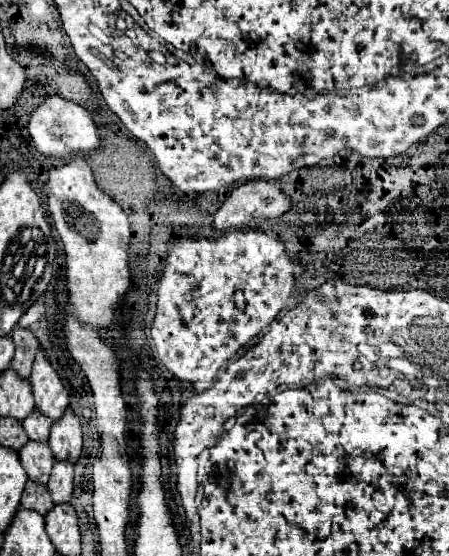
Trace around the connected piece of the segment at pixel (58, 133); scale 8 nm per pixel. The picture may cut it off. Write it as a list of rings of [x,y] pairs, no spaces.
[[[54,93],[46,95],[46,99],[30,115],[28,131],[30,131],[30,137],[36,143],[38,151],[54,157],[58,161],[68,161],[72,155],[82,155],[100,145],[98,129],[96,129],[96,123],[92,121],[92,115],[82,105],[62,99],[60,95],[54,95]]]

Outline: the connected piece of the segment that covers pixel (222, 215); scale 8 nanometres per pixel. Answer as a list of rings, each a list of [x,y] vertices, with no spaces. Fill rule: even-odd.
[[[258,181],[236,187],[214,217],[218,231],[240,229],[248,225],[248,219],[280,217],[290,211],[292,199],[274,183]]]

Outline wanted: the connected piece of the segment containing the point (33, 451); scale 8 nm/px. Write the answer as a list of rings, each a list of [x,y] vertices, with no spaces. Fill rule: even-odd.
[[[30,441],[22,447],[18,457],[20,457],[20,463],[22,463],[22,467],[24,467],[30,481],[34,481],[38,485],[48,483],[50,469],[54,465],[54,457],[52,457],[52,451],[50,451],[48,443]]]

